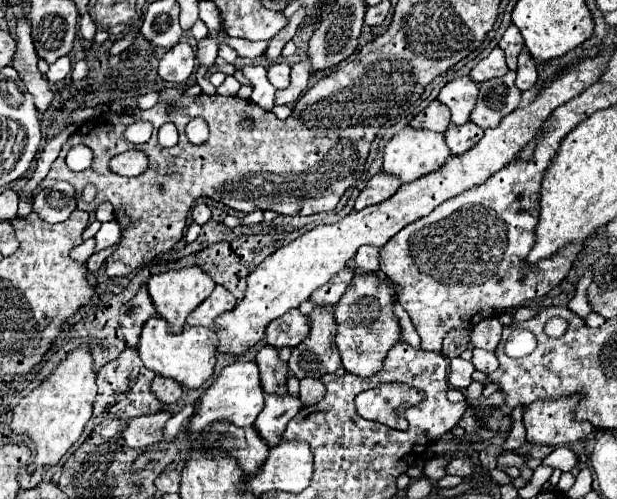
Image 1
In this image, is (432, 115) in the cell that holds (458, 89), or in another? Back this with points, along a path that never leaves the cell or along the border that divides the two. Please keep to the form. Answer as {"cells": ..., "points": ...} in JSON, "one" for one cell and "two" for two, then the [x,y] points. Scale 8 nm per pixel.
{"cells":"two","points":[[437,100],[440,101],[440,103],[446,105],[448,109],[450,109],[451,124]]}

